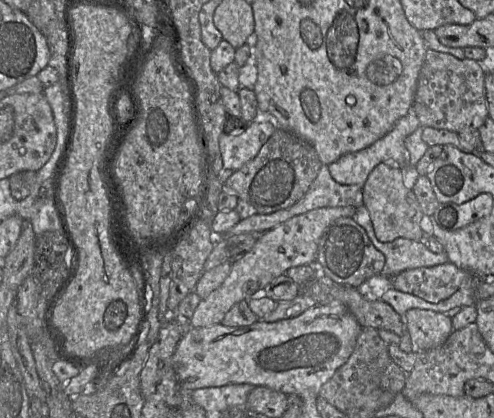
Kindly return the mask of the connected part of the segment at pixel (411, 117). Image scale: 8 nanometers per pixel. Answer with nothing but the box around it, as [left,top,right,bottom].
[327,105,420,187]

